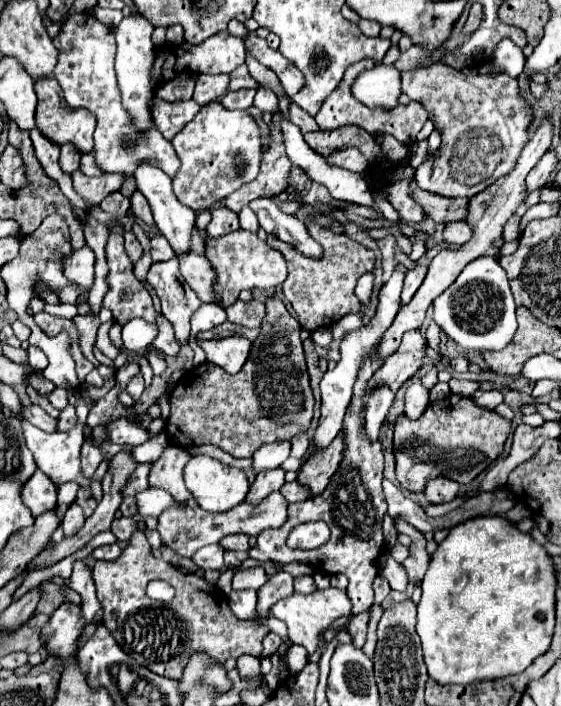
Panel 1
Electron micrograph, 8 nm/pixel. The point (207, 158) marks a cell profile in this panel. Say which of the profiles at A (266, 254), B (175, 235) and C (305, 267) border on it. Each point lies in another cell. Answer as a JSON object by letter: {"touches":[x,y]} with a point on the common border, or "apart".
{"A":"apart","B":{"touches":[178,199]},"C":"apart"}

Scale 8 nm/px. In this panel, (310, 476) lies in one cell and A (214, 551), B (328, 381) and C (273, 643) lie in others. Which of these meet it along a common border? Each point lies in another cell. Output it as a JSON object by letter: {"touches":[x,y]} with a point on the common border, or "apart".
{"A":"apart","B":{"touches":[331,440]},"C":"apart"}

